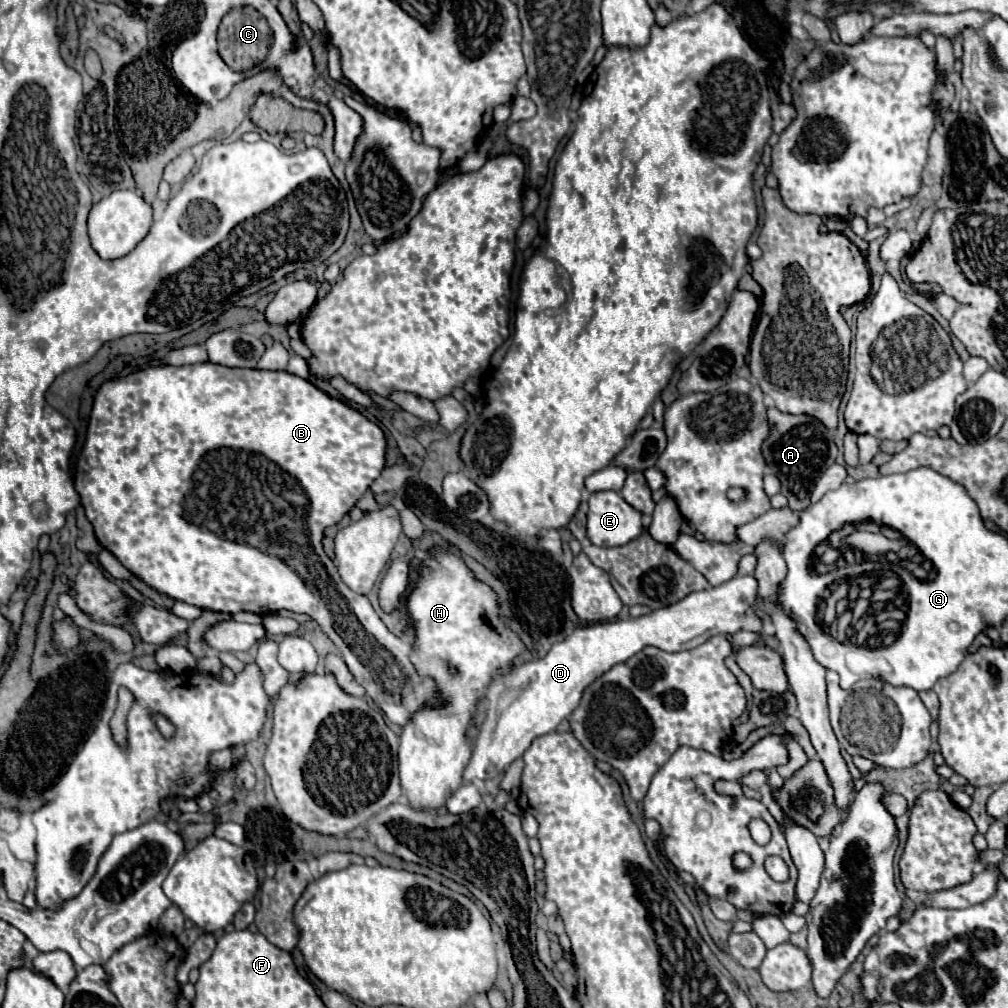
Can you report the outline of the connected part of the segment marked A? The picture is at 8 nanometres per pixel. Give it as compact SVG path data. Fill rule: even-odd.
M767 409L767 415L771 425L771 435L763 443L763 457L767 461L769 473L777 475L781 481L781 493L787 497L789 509L803 511L809 507L811 491L815 489L815 483L819 481L821 473L831 463L835 463L837 445L827 427L811 415L789 415L781 413L779 409Z

